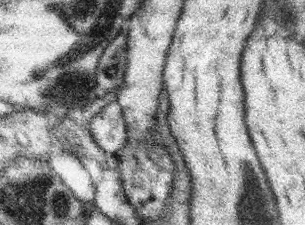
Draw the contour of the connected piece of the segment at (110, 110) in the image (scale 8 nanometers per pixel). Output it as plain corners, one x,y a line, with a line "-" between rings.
116,101
108,104
92,118
89,130
93,134
96,146
100,146
104,154
115,155
118,150
126,146
126,123
123,120
121,107

